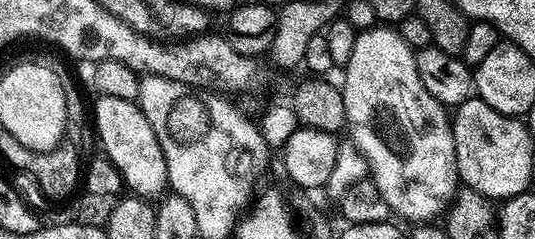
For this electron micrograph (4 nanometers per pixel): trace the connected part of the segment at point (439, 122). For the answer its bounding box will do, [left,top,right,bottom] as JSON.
[343,27,459,222]

